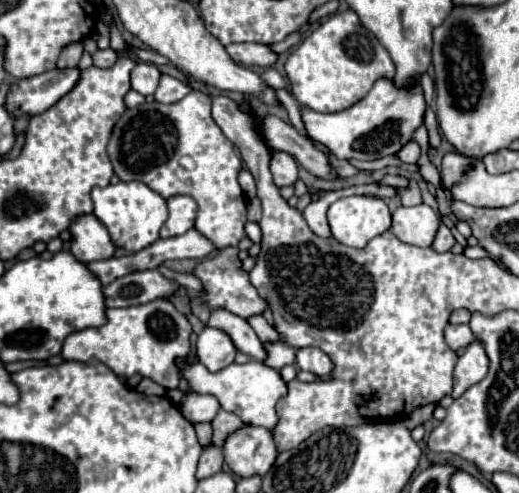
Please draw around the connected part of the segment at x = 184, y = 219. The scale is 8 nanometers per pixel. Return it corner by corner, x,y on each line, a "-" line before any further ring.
173,196
167,200
167,220
161,226
161,238
181,236
193,228
197,216
197,202
189,196

